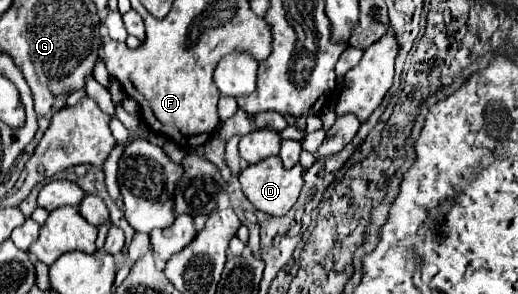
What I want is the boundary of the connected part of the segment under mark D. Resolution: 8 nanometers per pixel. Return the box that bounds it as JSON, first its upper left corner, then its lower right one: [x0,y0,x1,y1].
[239,156,303,216]

